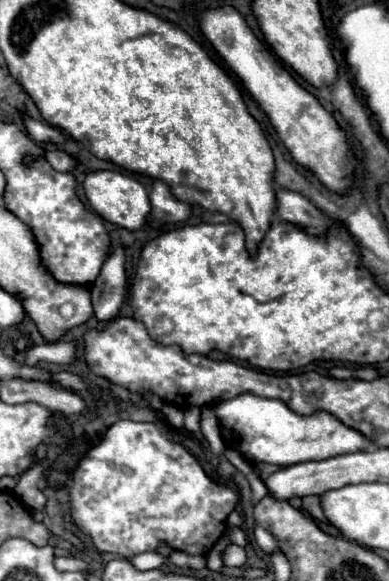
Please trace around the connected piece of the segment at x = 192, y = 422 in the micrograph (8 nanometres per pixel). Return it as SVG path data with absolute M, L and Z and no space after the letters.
M191 407L185 411L185 431L199 431L199 407Z

